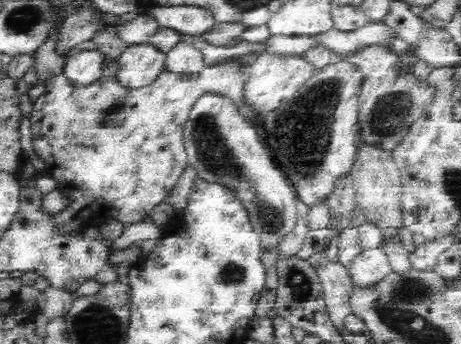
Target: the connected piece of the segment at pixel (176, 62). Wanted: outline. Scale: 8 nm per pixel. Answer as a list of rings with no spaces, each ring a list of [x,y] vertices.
[[[181,42],[165,55],[166,72],[174,72],[183,77],[198,76],[204,69],[204,53],[196,47]]]

